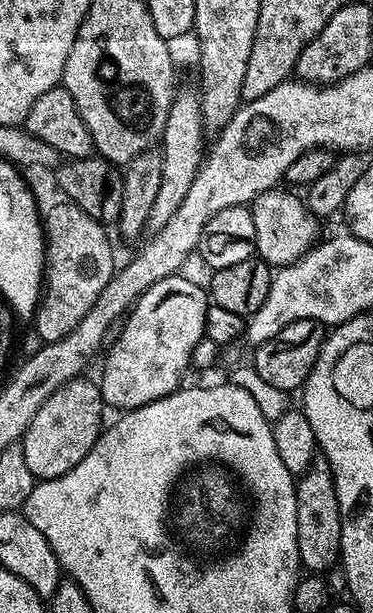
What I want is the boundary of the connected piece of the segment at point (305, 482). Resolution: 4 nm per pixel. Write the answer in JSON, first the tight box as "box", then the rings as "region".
{"box":[296,459,342,575],"region":[[[314,459],[303,475],[297,478],[296,491],[296,535],[298,536],[298,560],[301,568],[310,575],[322,575],[325,569],[335,568],[340,557],[342,524],[340,503],[336,499],[334,476],[325,459]]]}

